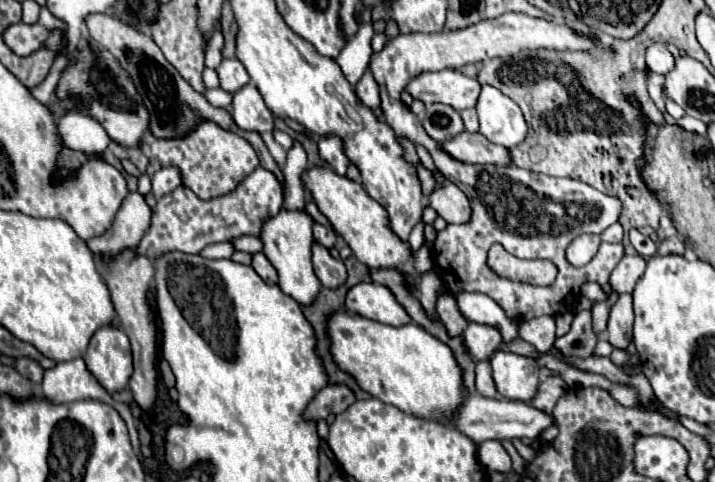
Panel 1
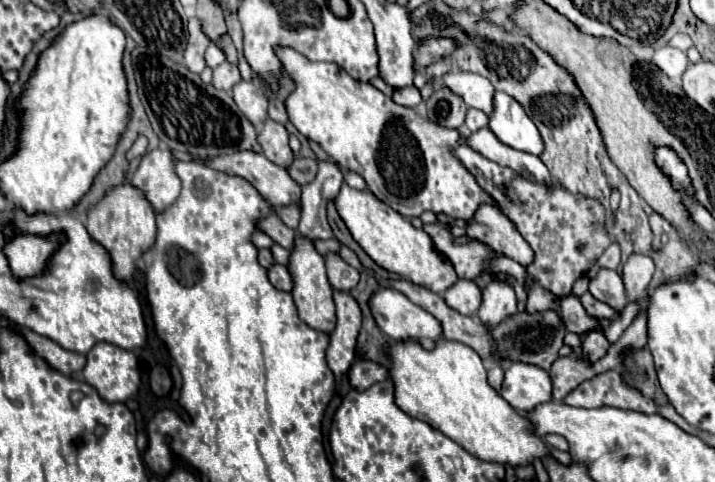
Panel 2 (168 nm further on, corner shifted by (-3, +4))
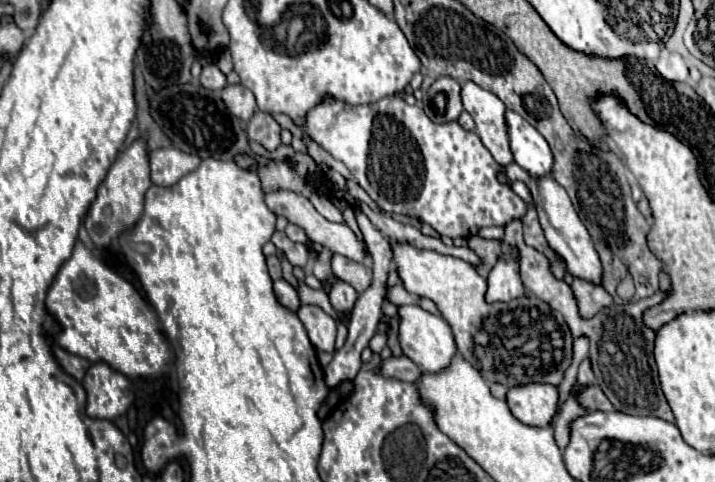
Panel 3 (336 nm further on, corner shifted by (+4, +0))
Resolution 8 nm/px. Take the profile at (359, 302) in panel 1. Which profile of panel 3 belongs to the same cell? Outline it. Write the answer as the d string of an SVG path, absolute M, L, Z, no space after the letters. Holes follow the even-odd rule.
M404 305L400 307L400 345L404 355L408 355L414 363L418 363L424 373L438 373L446 369L456 355L456 343L450 325L444 317L432 315L418 305Z

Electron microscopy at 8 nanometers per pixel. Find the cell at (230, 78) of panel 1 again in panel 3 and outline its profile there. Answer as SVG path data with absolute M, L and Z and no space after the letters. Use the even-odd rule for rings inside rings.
M210 63L210 65L206 65L204 69L202 69L202 73L200 73L200 83L202 83L202 87L206 87L206 89L224 89L226 87L226 75L214 65L214 63Z

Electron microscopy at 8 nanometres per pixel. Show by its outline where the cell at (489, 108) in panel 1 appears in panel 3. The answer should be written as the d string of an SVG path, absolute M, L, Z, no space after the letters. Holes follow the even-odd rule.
M510 109L506 111L506 119L508 119L508 135L514 161L534 179L552 175L554 155L546 139L526 119L522 119L518 113Z

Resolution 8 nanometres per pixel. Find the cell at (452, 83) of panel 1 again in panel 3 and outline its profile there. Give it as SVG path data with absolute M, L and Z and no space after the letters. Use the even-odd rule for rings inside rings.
M468 81L462 85L464 109L472 115L476 123L476 133L480 135L486 149L500 165L514 161L510 153L510 141L506 137L506 105L490 91Z

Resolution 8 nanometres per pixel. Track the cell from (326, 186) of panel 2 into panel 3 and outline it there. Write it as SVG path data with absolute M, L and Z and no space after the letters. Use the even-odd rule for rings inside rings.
M288 223L288 227L286 227L286 235L288 235L288 239L290 239L290 241L296 241L296 243L308 243L306 233L304 233L298 225Z

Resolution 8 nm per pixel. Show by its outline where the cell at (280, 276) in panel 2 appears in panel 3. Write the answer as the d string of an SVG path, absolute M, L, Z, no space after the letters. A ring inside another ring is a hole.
M284 279L274 281L274 293L276 293L278 301L280 301L286 309L290 309L292 313L296 313L296 311L300 309L300 297L298 297L296 289L294 289L288 281L284 281Z

